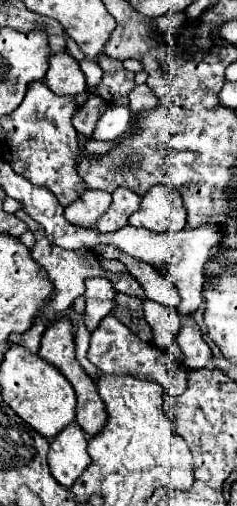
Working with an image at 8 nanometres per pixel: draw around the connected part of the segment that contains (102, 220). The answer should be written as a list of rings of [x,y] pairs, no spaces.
[[[119,187],[113,193],[113,203],[111,207],[105,211],[103,217],[99,217],[99,221],[95,223],[95,229],[99,233],[113,233],[119,231],[121,227],[127,225],[127,219],[133,211],[137,211],[141,205],[141,197],[133,191],[127,191],[123,187]]]

